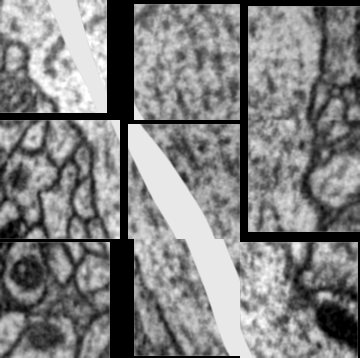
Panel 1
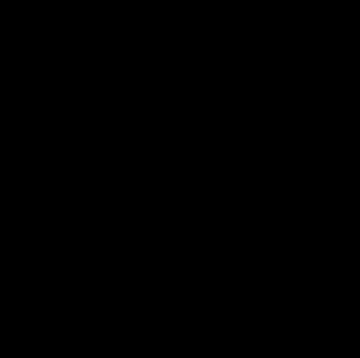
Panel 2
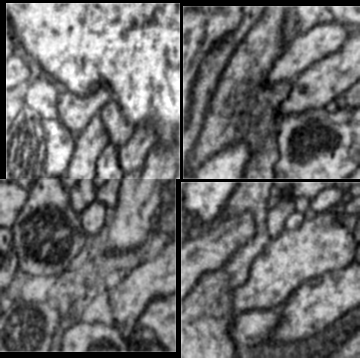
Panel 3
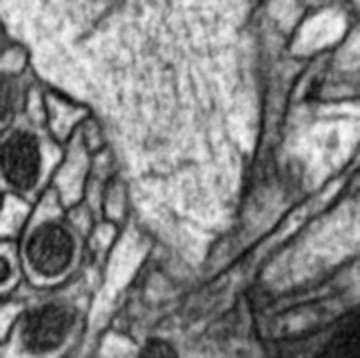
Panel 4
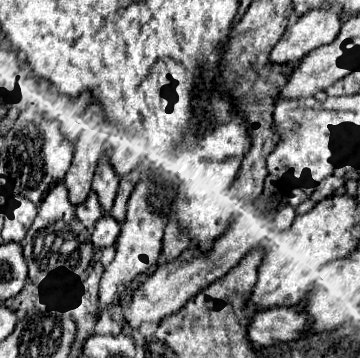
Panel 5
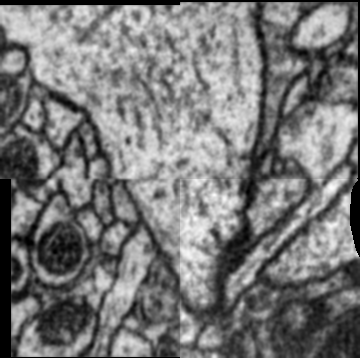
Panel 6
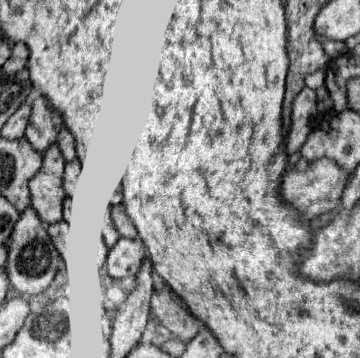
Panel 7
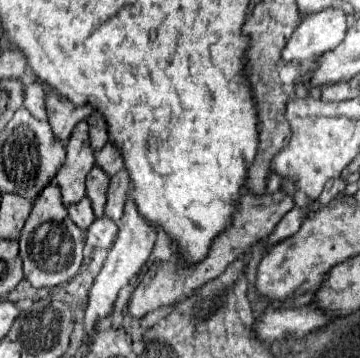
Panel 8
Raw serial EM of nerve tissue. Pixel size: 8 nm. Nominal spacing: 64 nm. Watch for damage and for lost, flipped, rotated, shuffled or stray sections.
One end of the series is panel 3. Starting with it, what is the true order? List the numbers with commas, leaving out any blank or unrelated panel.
3, 5, 8, 4, 6, 7, 1

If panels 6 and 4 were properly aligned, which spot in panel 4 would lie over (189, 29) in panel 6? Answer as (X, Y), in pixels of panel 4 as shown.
(192, 27)

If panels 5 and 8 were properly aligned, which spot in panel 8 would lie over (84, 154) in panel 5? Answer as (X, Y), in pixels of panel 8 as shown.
(78, 150)

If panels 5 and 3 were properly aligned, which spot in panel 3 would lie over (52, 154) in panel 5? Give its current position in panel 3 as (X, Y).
(53, 153)

